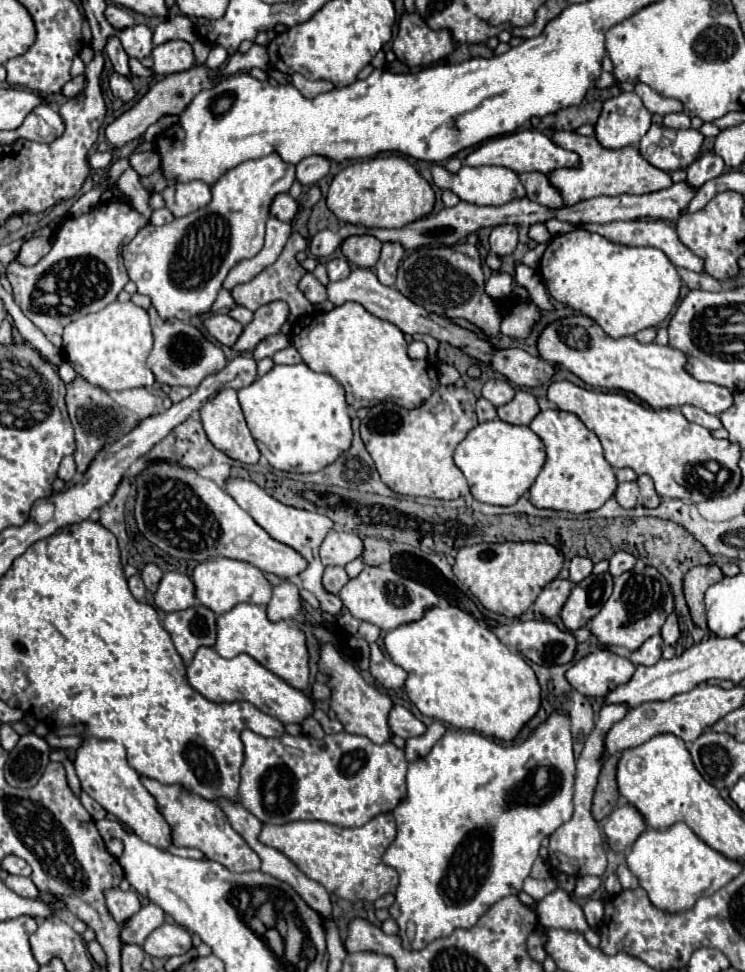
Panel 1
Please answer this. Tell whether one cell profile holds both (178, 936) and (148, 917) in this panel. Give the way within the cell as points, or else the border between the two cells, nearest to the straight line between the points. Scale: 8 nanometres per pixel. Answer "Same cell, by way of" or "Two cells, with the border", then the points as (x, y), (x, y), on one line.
Two cells, with the border (142, 945), (145, 943), (145, 940), (149, 937), (149, 934), (151, 934), (151, 932), (157, 930), (157, 928), (160, 928), (166, 922)

